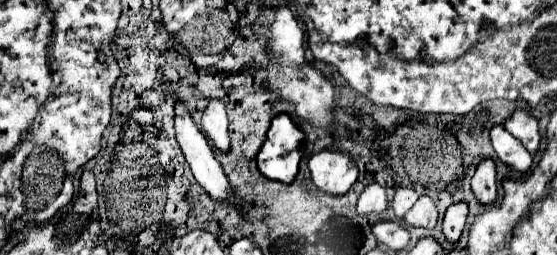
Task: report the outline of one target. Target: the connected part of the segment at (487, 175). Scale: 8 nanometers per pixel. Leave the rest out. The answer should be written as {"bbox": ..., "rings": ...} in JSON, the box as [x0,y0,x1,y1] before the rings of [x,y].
{"bbox":[471,158,497,204],"rings":[[[485,158],[477,164],[475,176],[471,180],[473,192],[481,204],[491,204],[497,198],[497,186],[495,186],[495,162],[491,158]]]}

